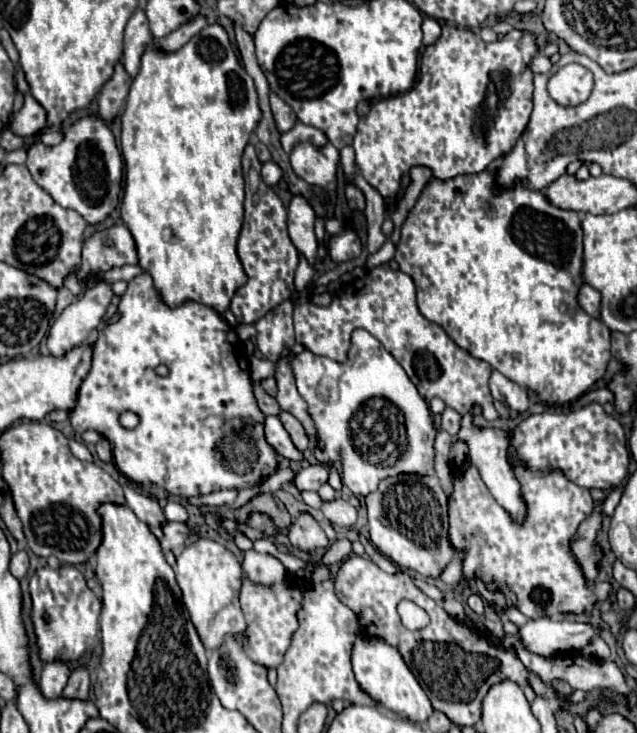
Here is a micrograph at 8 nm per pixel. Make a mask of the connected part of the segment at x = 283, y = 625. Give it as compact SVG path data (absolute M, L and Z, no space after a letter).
M244 578L244 586L240 592L240 604L242 612L248 624L248 656L256 664L262 664L264 668L276 668L282 664L284 652L288 648L288 642L298 628L296 612L302 602L302 588L298 584L274 584L270 588L254 586Z

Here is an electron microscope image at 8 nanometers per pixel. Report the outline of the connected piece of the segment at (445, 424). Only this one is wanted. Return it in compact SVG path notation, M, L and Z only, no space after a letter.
M446 408L442 412L442 430L446 430L448 434L454 436L458 432L458 428L460 428L460 414L454 412L452 408Z

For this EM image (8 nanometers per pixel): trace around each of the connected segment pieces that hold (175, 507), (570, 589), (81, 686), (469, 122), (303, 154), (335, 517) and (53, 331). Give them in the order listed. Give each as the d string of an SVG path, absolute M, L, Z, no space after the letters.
M168 502L164 508L164 516L168 522L186 522L188 520L188 512L180 502Z
M510 448L508 462L526 504L522 522L514 520L494 496L490 496L490 490L482 484L472 464L466 470L452 470L454 488L448 496L448 528L450 546L464 554L464 580L474 582L474 578L480 578L490 592L502 592L512 606L532 620L552 614L590 612L596 604L606 602L614 594L614 588L610 582L586 580L572 552L574 532L594 508L588 488L566 480L562 472L534 472L526 468L526 464L518 464L518 460L510 460Z
M84 666L74 668L70 674L70 680L62 692L62 698L78 698L78 700L88 700L88 690L90 690L90 674Z
M442 28L442 36L422 54L416 84L402 94L376 100L368 116L360 118L356 128L352 142L356 150L356 162L360 160L362 176L384 198L386 210L394 210L394 200L402 190L402 176L414 166L430 168L434 178L446 182L454 176L484 172L490 162L512 150L532 112L530 60L536 56L536 52L534 36L522 30L512 30L498 42L486 44L468 28Z
M302 142L292 150L290 162L292 162L294 172L302 180L306 180L308 184L326 188L336 182L336 172L340 166L340 152L338 148L334 148L332 142L326 142L324 146Z
M336 498L332 502L322 504L322 512L324 516L334 524L334 526L342 526L342 528L350 528L356 522L356 508L352 504L348 504L342 498Z
M96 282L94 286L86 288L84 296L72 302L52 324L48 332L48 350L54 356L64 354L66 350L82 344L88 334L100 326L102 316L112 300L112 284L110 282Z

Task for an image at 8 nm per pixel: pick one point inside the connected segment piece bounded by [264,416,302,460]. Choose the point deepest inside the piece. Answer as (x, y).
(276, 436)

